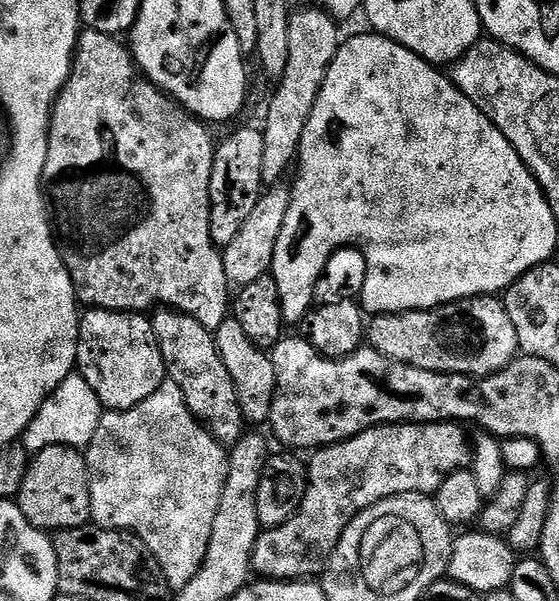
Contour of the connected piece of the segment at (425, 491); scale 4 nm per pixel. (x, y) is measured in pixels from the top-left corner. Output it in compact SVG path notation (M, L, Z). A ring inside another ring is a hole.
M442 421L440 423L380 423L377 427L368 427L366 431L360 431L358 435L352 435L350 439L345 439L342 443L330 443L327 447L314 450L312 452L313 460L308 460L307 474L305 477L305 492L298 509L283 525L278 527L270 527L262 530L253 545L253 556L251 558L251 567L254 572L259 573L258 576L262 580L278 580L278 581L309 581L314 577L320 576L324 572L325 567L329 563L329 559L333 556L333 550L339 545L339 541L343 537L343 533L347 529L347 525L361 511L365 511L371 505L375 505L384 499L390 499L396 495L419 495L432 496L439 489L439 485L443 483L447 476L453 471L462 470L466 466L467 460L471 455L471 447L467 442L467 435L460 431L458 424L453 421Z

